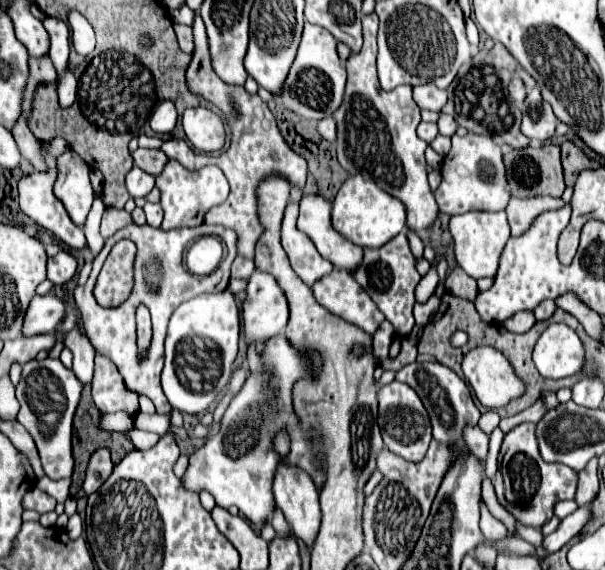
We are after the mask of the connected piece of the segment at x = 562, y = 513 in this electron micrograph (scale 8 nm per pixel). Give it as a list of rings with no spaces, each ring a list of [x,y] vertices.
[[[563,500],[563,502],[557,502],[557,504],[555,504],[555,516],[557,516],[557,518],[565,518],[565,516],[571,514],[573,510],[577,510],[575,500]]]

